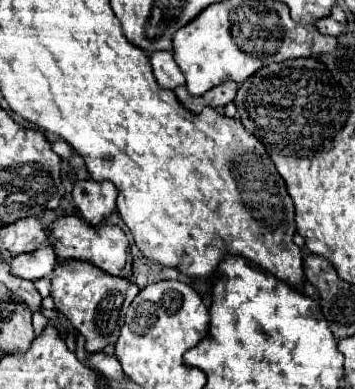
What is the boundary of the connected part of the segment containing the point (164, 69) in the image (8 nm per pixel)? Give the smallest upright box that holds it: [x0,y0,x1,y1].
[151,51,185,89]

